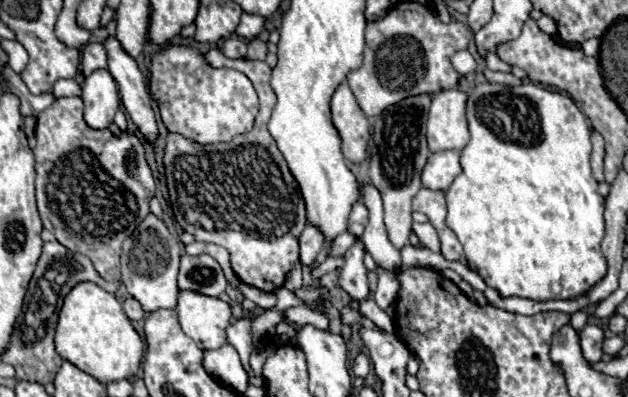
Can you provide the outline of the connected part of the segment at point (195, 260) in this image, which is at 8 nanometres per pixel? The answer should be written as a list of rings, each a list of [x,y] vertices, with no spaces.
[[[182,255],[178,273],[180,291],[196,291],[208,297],[218,297],[224,293],[226,285],[220,265],[210,255]]]

